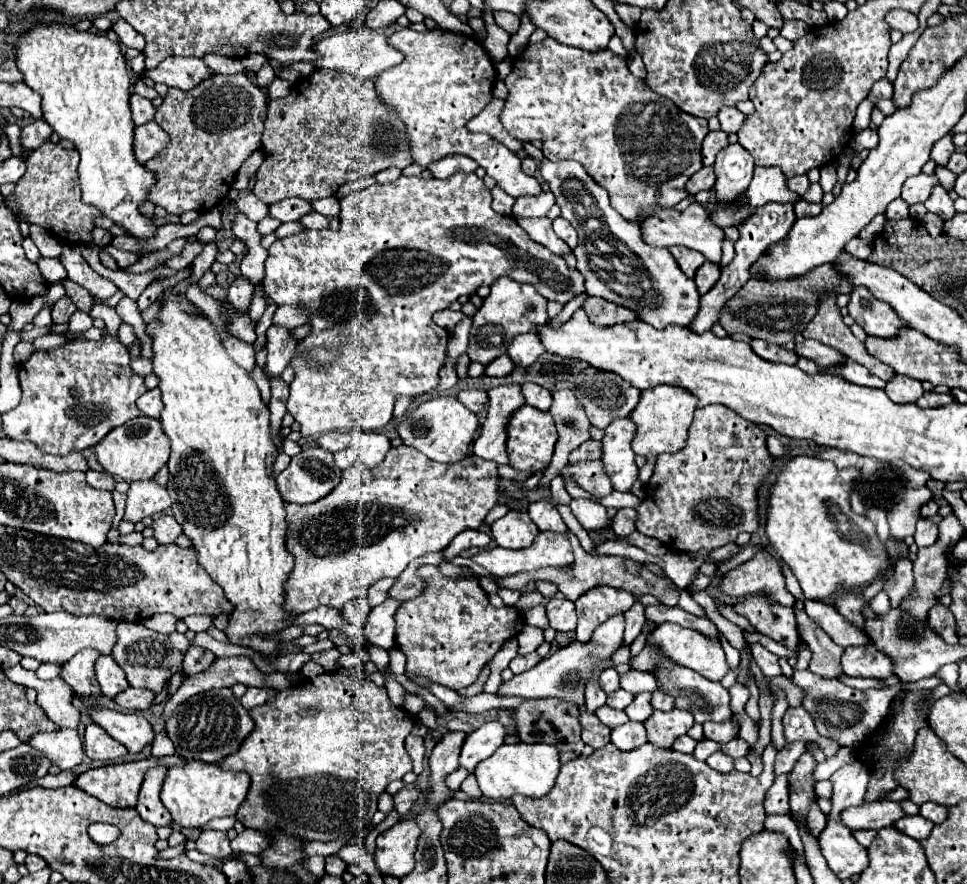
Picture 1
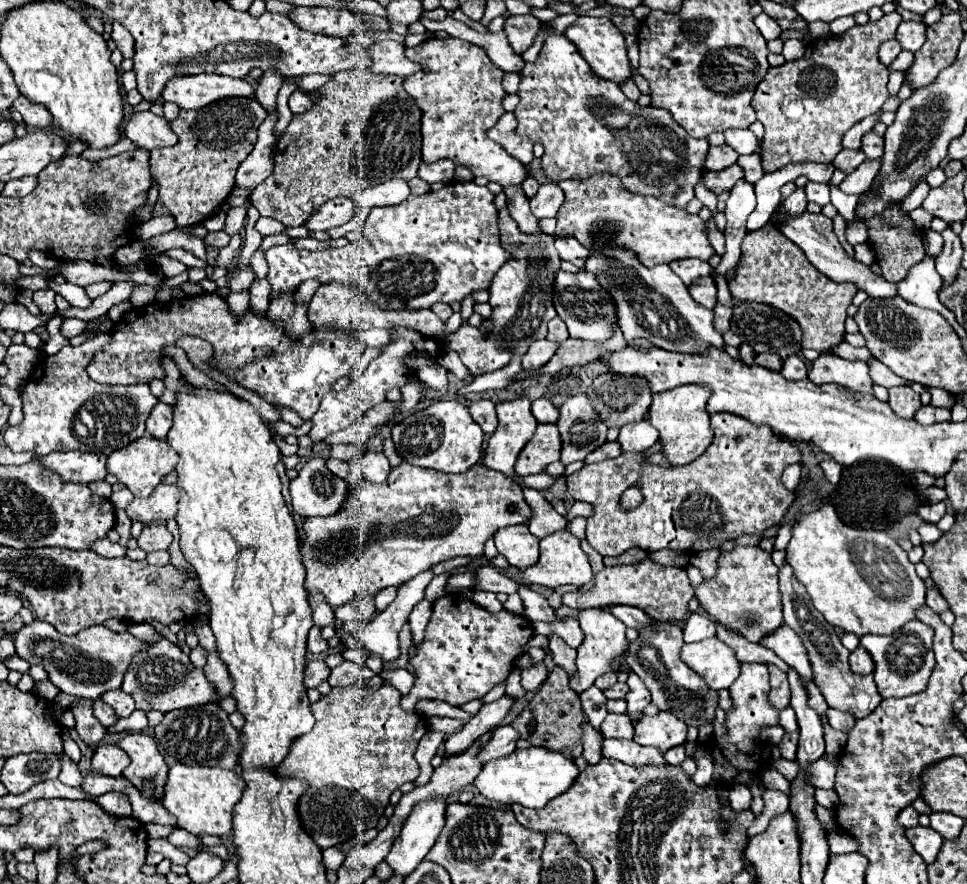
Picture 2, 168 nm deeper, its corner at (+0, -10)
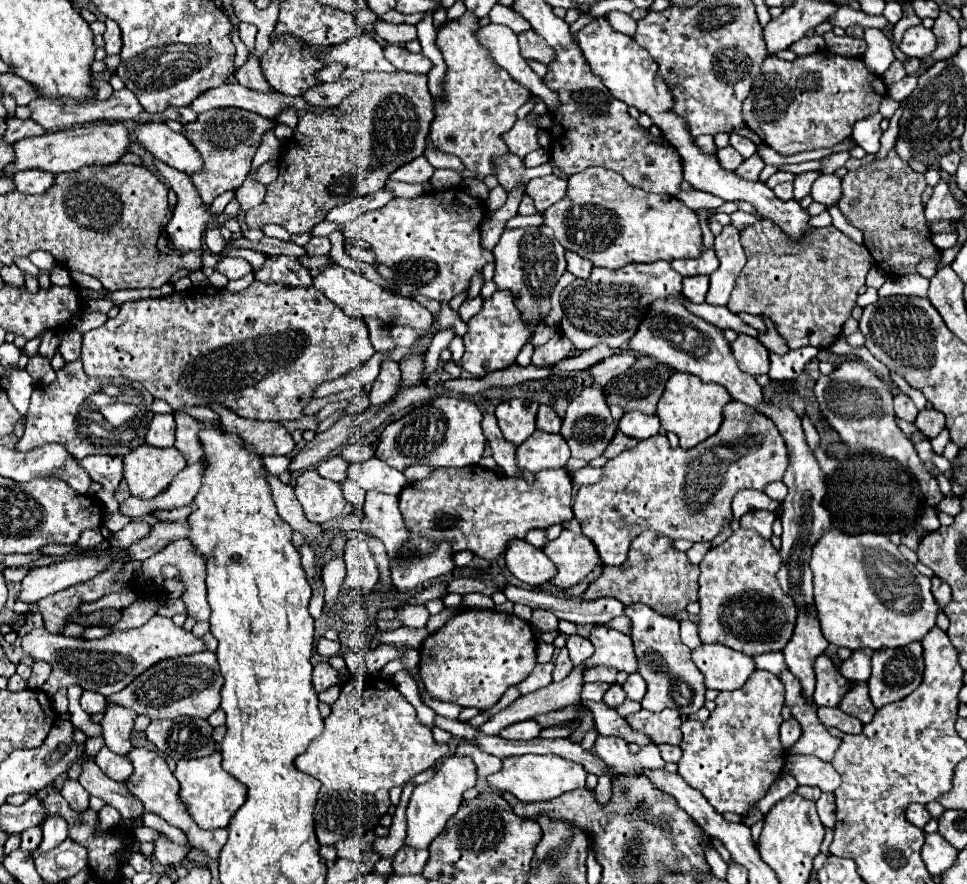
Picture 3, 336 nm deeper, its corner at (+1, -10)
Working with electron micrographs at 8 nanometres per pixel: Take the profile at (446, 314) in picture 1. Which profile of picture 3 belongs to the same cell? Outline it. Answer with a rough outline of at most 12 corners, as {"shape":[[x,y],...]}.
{"shape":[[325,268],[313,278],[345,314],[389,326],[431,328],[413,298],[391,294],[359,270]]}

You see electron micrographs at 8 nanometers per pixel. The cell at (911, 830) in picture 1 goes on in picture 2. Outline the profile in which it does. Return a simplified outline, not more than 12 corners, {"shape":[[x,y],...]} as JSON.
{"shape":[[926,826],[906,830],[914,850],[932,864],[942,836]]}

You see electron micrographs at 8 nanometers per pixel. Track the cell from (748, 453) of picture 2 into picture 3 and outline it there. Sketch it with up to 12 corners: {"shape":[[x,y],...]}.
{"shape":[[725,406],[719,432],[661,434],[603,466],[573,512],[603,564],[643,530],[691,542],[731,524],[741,488],[783,478],[767,416]]}

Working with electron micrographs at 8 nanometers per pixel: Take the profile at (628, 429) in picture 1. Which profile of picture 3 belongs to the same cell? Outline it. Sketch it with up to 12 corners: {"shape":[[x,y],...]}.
{"shape":[[625,412],[619,430],[645,440],[659,434],[655,414]]}

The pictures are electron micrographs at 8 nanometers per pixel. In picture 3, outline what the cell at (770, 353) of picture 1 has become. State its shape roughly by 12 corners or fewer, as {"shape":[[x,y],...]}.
{"shape":[[741,334],[731,352],[743,372],[769,372],[769,350]]}

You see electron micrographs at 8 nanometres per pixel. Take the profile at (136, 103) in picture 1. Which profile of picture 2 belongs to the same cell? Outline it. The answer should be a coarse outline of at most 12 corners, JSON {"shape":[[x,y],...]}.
{"shape":[[134,112],[124,136],[140,148],[178,142],[166,118]]}

